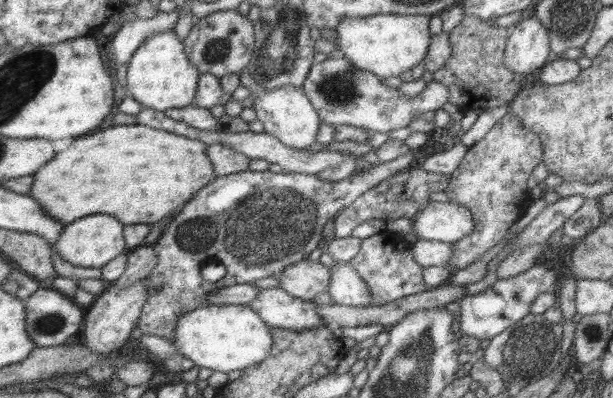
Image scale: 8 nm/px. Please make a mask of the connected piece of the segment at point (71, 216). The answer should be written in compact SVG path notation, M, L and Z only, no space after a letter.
M132 124L131 126L110 126L102 132L96 132L96 134L90 134L90 136L82 136L82 138L76 138L76 142L64 150L64 152L58 152L56 158L52 158L48 164L44 164L40 170L36 171L34 176L34 182L32 183L29 195L35 198L39 205L47 212L48 216L51 216L54 220L57 220L60 224L67 225L74 222L79 218L87 217L93 214L109 214L114 218L117 218L124 225L131 224L149 224L164 218L172 211L179 212L180 208L184 206L203 186L206 186L210 181L216 177L213 171L212 163L206 154L207 144L204 144L201 140L192 140L191 138L182 137L176 134L170 134L164 130L156 130L156 128L143 126L140 124Z

